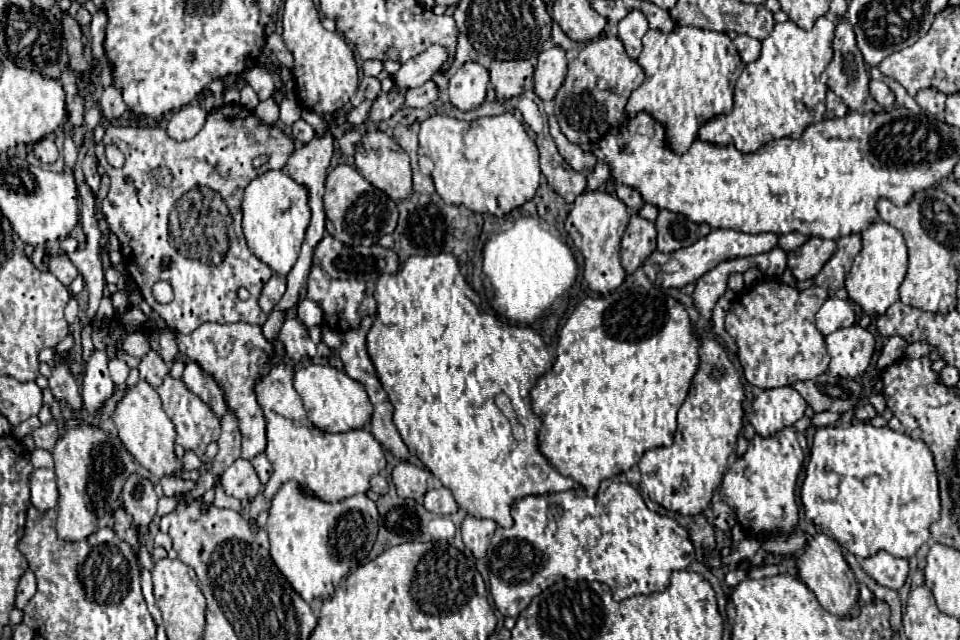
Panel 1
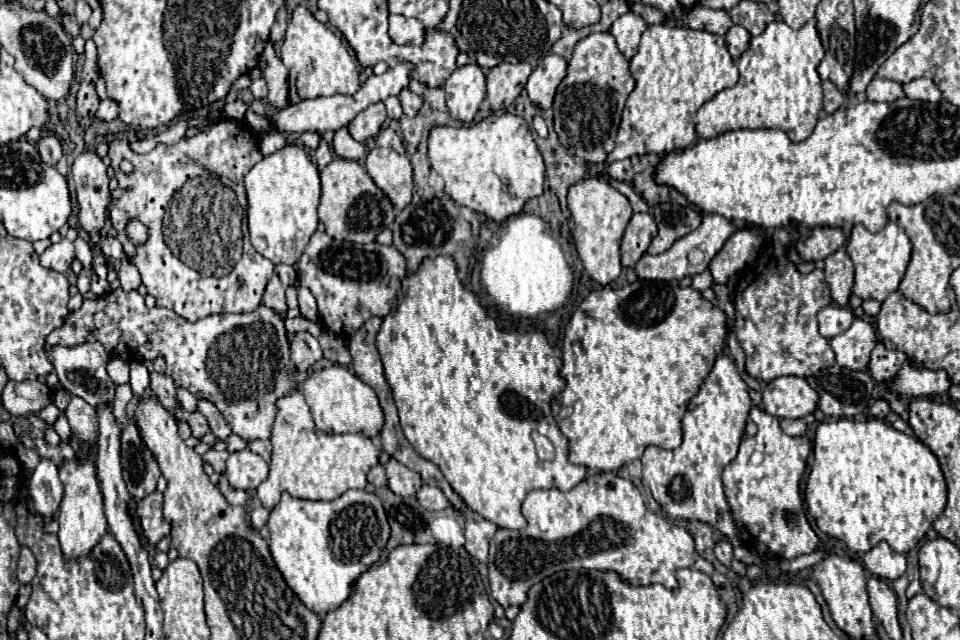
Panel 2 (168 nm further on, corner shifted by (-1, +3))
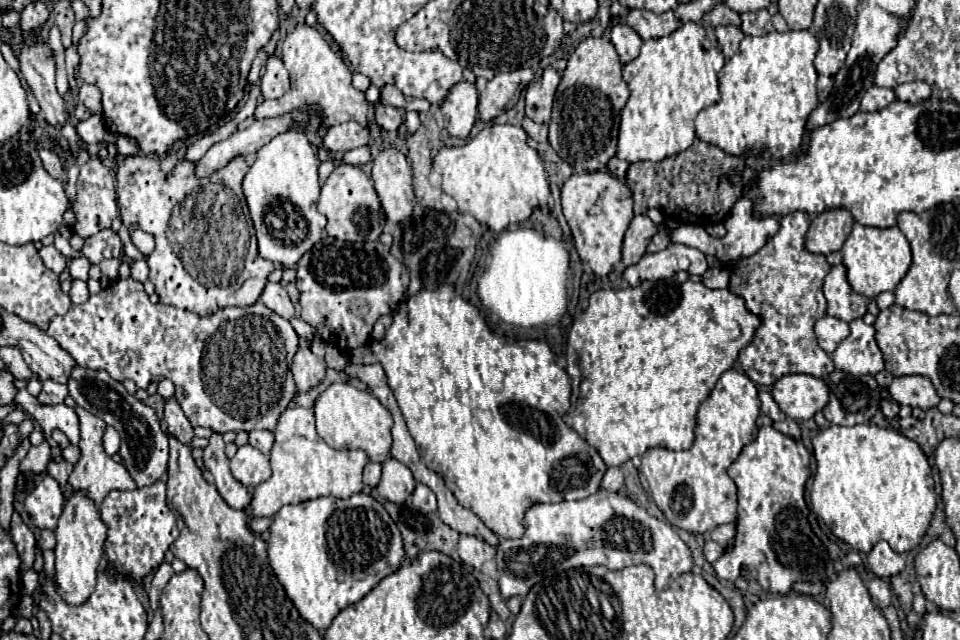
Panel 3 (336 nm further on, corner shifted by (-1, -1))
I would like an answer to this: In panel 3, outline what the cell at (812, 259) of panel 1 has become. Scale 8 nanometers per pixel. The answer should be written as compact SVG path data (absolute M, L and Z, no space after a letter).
M832 209L812 217L806 235L806 249L810 253L822 253L822 255L840 251L846 237L852 231L852 225L854 219L846 209Z

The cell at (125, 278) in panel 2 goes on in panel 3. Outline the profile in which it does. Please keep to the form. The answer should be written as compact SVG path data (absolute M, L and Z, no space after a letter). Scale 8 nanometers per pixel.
M134 261L130 265L130 277L140 281L140 283L144 283L148 279L148 265L144 261Z

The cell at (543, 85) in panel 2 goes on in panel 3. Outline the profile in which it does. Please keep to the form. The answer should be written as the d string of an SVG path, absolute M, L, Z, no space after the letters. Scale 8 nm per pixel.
M546 67L542 77L532 81L526 91L526 115L536 123L550 123L550 111L560 75L554 67Z

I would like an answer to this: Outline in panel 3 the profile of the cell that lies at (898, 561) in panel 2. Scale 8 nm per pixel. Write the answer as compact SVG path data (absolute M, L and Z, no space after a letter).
M878 541L874 549L868 553L868 567L874 575L882 579L890 579L904 571L904 557L890 549L886 541Z

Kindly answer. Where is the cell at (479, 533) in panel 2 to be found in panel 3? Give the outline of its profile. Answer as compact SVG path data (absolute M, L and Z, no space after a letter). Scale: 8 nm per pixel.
M460 535L460 543L458 543L458 553L460 559L468 565L472 565L474 569L482 569L482 565L486 561L490 561L494 557L494 547L474 535Z

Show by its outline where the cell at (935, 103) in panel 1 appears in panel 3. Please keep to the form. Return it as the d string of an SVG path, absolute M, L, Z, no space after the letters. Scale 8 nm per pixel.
M912 81L912 83L904 83L904 85L896 87L896 97L900 101L910 101L910 103L920 103L920 101L928 99L930 93L932 93L932 89L924 81Z

